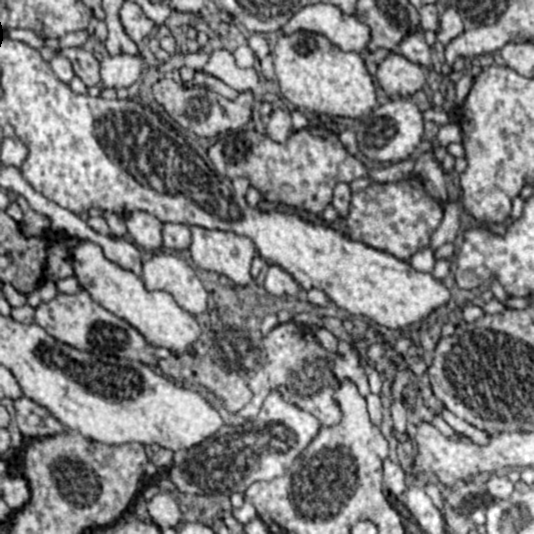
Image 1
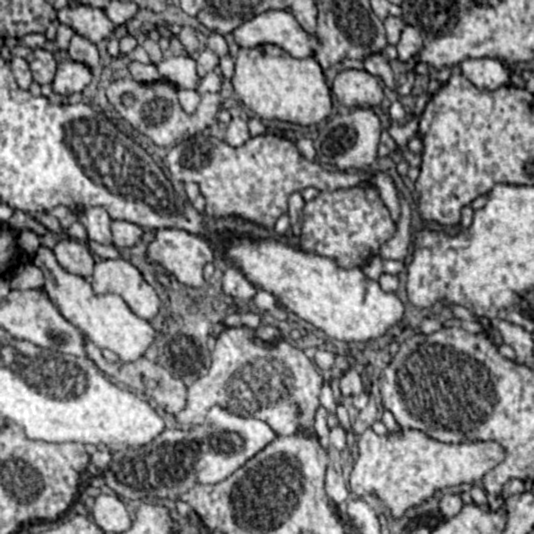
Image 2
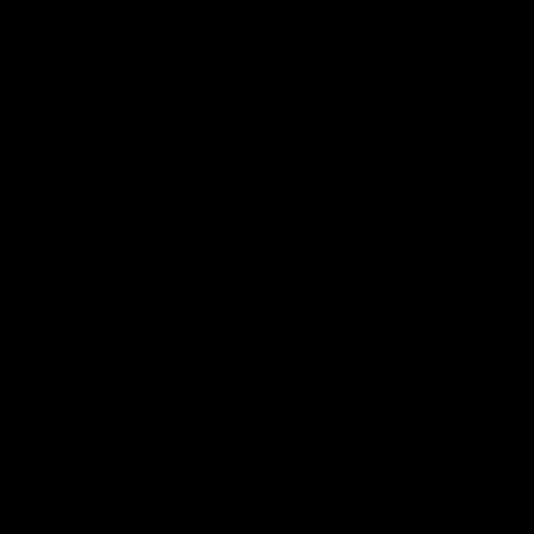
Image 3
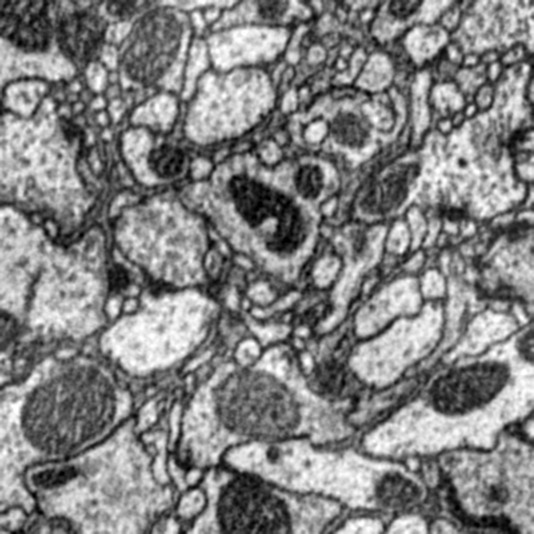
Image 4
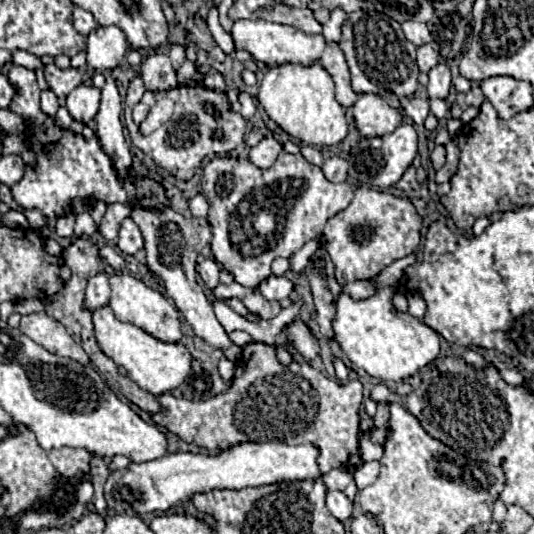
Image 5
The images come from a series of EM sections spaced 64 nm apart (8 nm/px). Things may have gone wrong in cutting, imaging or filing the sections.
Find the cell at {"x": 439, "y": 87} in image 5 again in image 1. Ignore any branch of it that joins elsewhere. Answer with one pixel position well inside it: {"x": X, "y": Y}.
{"x": 450, "y": 23}

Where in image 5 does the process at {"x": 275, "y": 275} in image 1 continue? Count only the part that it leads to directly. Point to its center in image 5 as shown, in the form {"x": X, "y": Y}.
{"x": 276, "y": 288}

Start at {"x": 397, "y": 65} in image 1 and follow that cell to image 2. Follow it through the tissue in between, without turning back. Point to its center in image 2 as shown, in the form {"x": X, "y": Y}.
{"x": 354, "y": 88}

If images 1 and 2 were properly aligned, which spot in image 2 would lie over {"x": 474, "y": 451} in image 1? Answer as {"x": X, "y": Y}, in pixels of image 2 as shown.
{"x": 419, "y": 463}

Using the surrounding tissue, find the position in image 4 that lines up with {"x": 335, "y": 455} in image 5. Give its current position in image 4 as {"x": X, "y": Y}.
{"x": 198, "y": 455}

